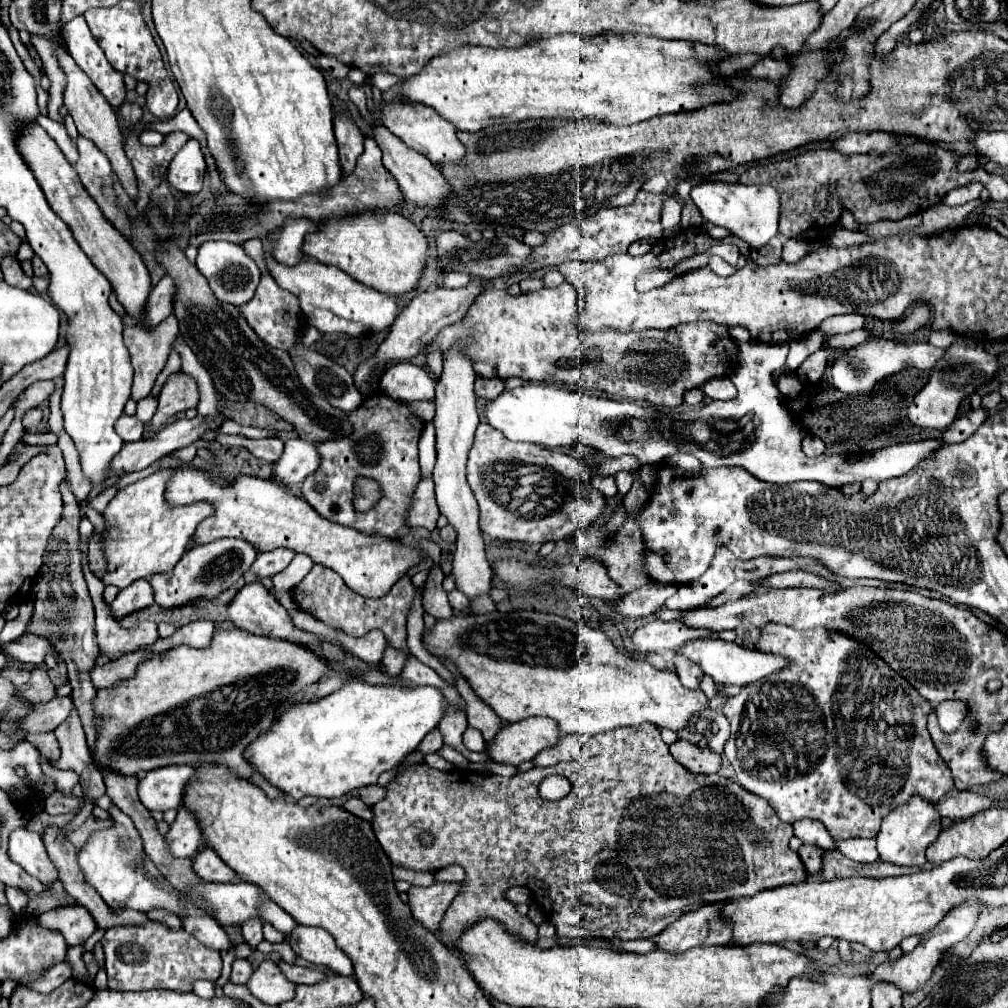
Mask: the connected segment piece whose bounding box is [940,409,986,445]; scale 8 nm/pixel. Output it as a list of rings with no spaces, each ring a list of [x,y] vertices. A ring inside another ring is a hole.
[[[980,409],[980,411],[968,411],[966,415],[958,417],[940,437],[940,441],[944,445],[950,445],[950,443],[962,443],[966,441],[982,423],[986,421],[986,411]]]

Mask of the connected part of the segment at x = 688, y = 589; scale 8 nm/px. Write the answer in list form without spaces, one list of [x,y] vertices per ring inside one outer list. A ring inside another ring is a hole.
[[[728,550],[719,551],[712,559],[712,565],[708,567],[708,571],[698,577],[696,581],[690,581],[690,583],[684,583],[678,587],[678,593],[672,595],[668,601],[666,601],[666,607],[668,609],[682,609],[682,611],[688,611],[688,609],[694,609],[710,599],[714,599],[716,595],[720,595],[728,585],[732,585],[734,581],[738,579],[746,579],[746,581],[758,581],[758,579],[764,579],[772,573],[780,573],[780,571],[790,571],[790,569],[798,569],[800,565],[810,565],[810,563],[816,563],[808,557],[798,557],[798,559],[774,559],[774,557],[756,557],[756,559],[750,559],[750,561],[740,561]]]

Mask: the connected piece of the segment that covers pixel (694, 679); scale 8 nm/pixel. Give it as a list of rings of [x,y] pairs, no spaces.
[[[674,653],[674,665],[676,665],[676,673],[684,687],[696,689],[700,685],[700,679],[702,679],[700,667],[692,665],[692,661],[688,661],[688,657],[680,657],[680,653]]]

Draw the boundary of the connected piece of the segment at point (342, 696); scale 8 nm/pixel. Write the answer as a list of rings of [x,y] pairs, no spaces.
[[[366,681],[346,683],[342,689],[318,701],[302,701],[284,711],[268,733],[262,733],[248,745],[244,757],[280,791],[300,799],[302,795],[316,797],[342,797],[354,789],[374,785],[380,773],[400,765],[406,755],[414,753],[420,741],[438,727],[446,717],[448,701],[438,687],[432,685],[372,685]]]

